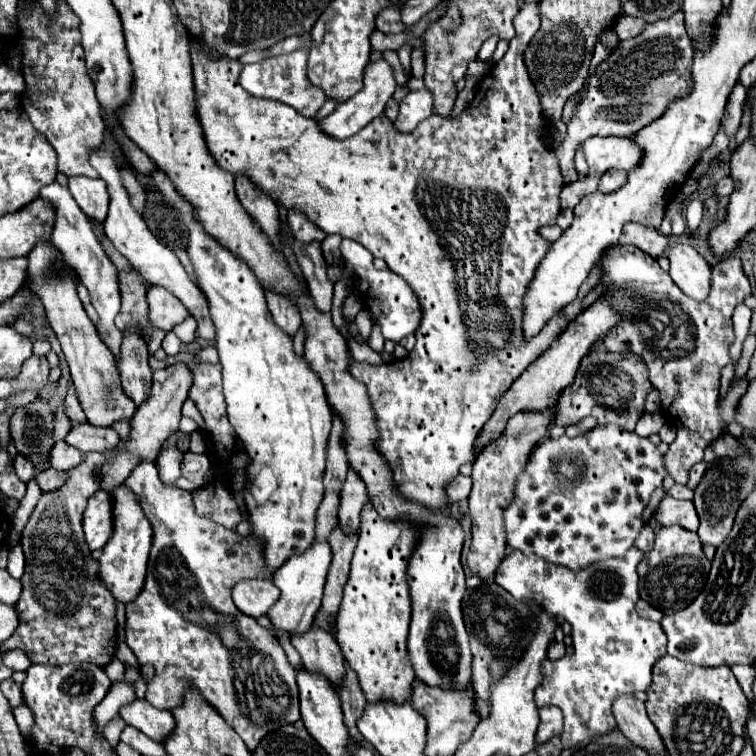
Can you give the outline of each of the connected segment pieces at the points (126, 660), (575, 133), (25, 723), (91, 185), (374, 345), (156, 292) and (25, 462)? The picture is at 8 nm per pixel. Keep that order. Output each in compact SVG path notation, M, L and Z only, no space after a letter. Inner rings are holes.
M120 643L120 645L118 645L116 657L118 657L124 665L134 665L134 667L138 667L138 661L134 659L134 653L130 651L130 647L128 647L126 643Z
M678 11L670 19L646 25L640 35L630 41L620 41L614 53L598 65L594 75L586 81L574 107L574 117L568 121L566 137L554 145L566 183L574 183L578 173L574 169L574 153L582 139L592 135L630 137L646 123L662 113L662 107L678 95L690 91L692 67L692 39L684 29L684 13ZM686 53L686 69L682 57Z
M22 705L14 708L12 712L22 737L25 741L29 742L31 739L31 728L34 723L34 718L30 709L26 705Z
M70 177L70 193L76 199L78 207L96 221L104 221L108 213L108 191L106 183L102 179L90 179L90 177Z
M373 326L368 345L377 353L381 353L384 349L384 343L385 339L381 334L380 329L378 329L376 326Z
M152 285L148 289L148 305L150 305L150 321L154 323L154 327L164 329L164 331L172 331L174 325L182 323L186 313L186 307L182 307L182 303L164 287Z
M16 455L16 459L14 459L14 467L16 467L16 471L18 471L18 477L20 479L24 479L24 483L28 483L30 479L32 479L32 475L34 475L34 465L32 465L32 461L26 457L26 455Z

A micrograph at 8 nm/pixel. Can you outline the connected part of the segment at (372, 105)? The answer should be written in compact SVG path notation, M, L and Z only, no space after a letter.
M380 59L380 61L368 63L366 71L364 71L364 87L354 97L350 97L348 101L340 103L338 109L332 115L328 115L328 117L324 117L320 121L322 131L326 131L328 135L332 135L336 139L348 139L348 137L356 135L370 121L374 121L376 117L384 115L384 107L386 107L388 99L394 95L396 87L398 87L398 83L396 83L396 77L394 77L394 69L392 69L392 65L388 61Z

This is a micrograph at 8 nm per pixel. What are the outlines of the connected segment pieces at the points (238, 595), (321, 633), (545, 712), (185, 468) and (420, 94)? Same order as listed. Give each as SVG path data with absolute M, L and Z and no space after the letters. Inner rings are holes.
M242 579L232 587L234 605L252 617L262 617L278 601L280 591L268 579Z
M312 625L306 633L294 633L292 637L292 645L298 649L304 667L326 675L334 681L334 687L338 687L338 675L342 675L344 659L336 639L316 625Z
M546 705L540 709L540 725L536 731L536 743L546 743L554 735L562 733L562 711L554 705Z
M186 451L184 459L182 459L182 477L190 479L196 487L202 487L204 485L204 475L208 473L210 469L210 463L208 463L208 457L206 453L192 453L192 451Z
M426 87L410 91L399 104L399 115L394 127L398 133L412 133L418 123L430 115L434 115L434 95Z

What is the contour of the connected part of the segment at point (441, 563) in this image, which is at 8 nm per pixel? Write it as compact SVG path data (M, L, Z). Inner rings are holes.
M434 515L430 519L430 531L426 531L422 547L414 551L408 571L412 595L408 655L412 669L422 683L450 691L464 691L472 683L472 651L462 617L462 597L466 591L466 577L460 565L462 543L464 531L460 523L450 515Z

